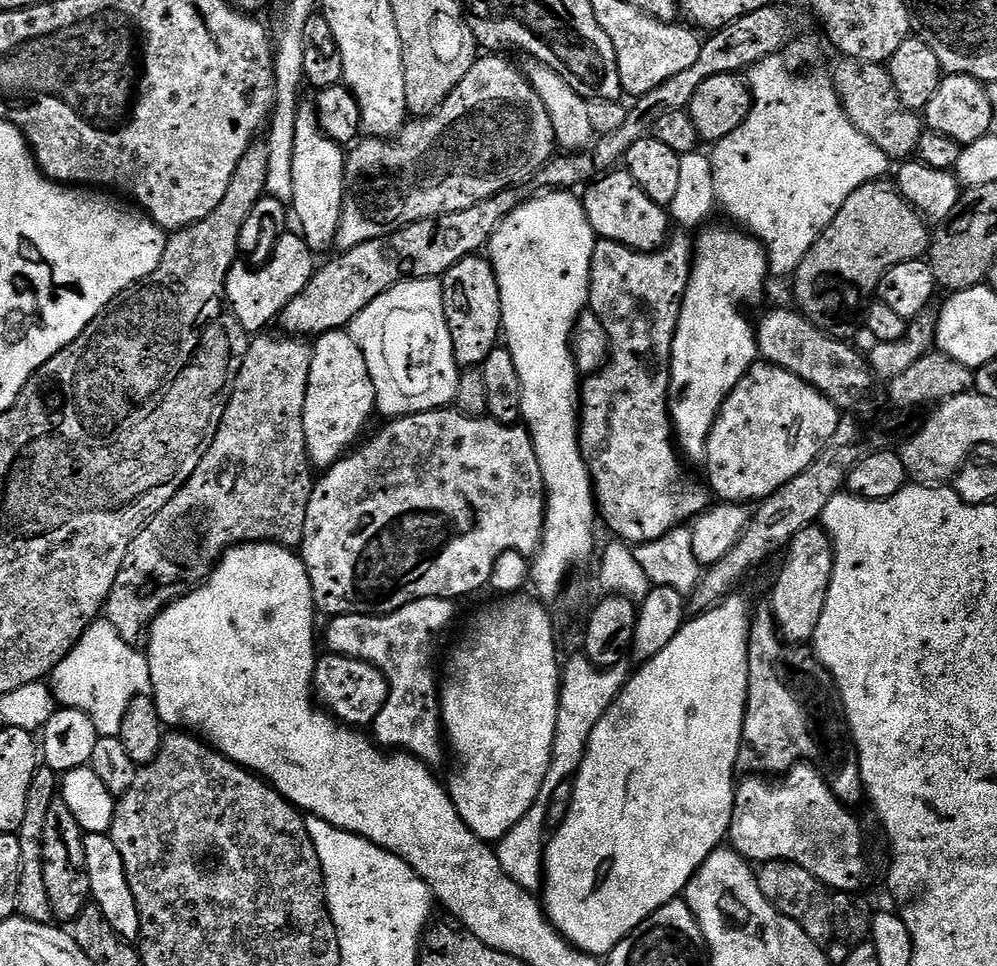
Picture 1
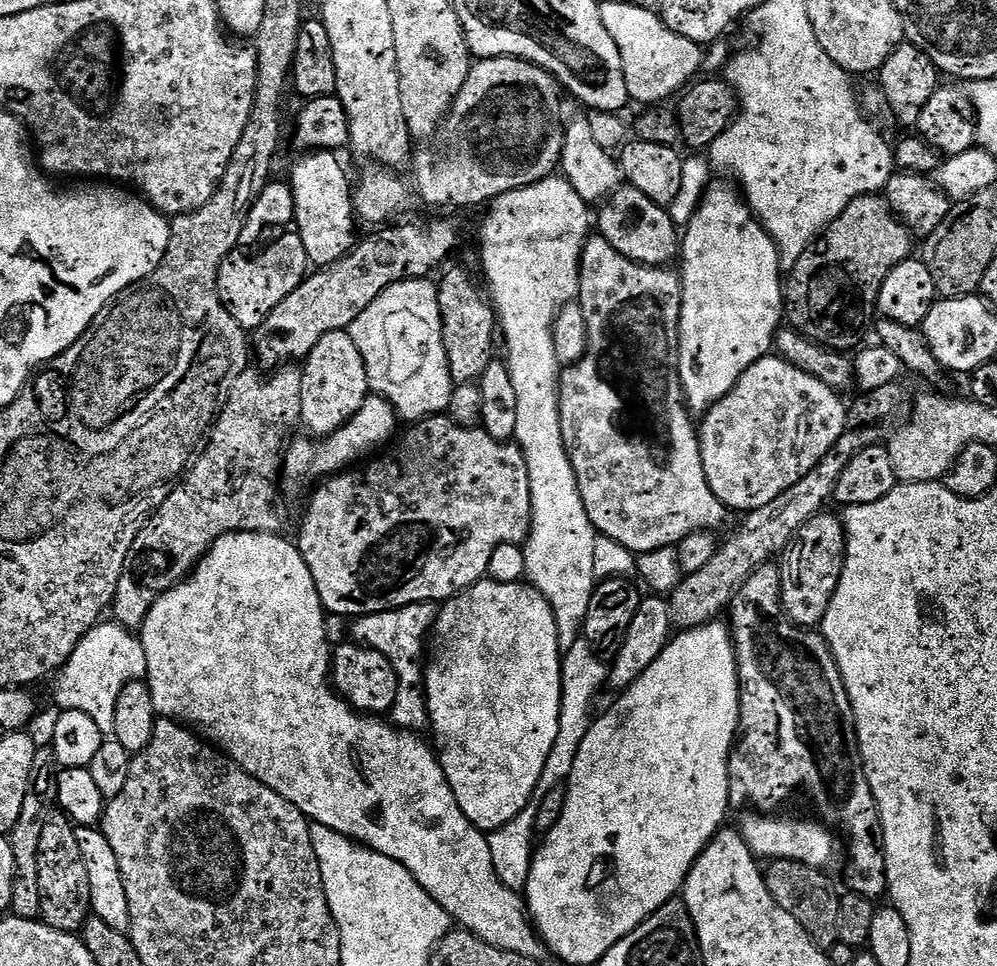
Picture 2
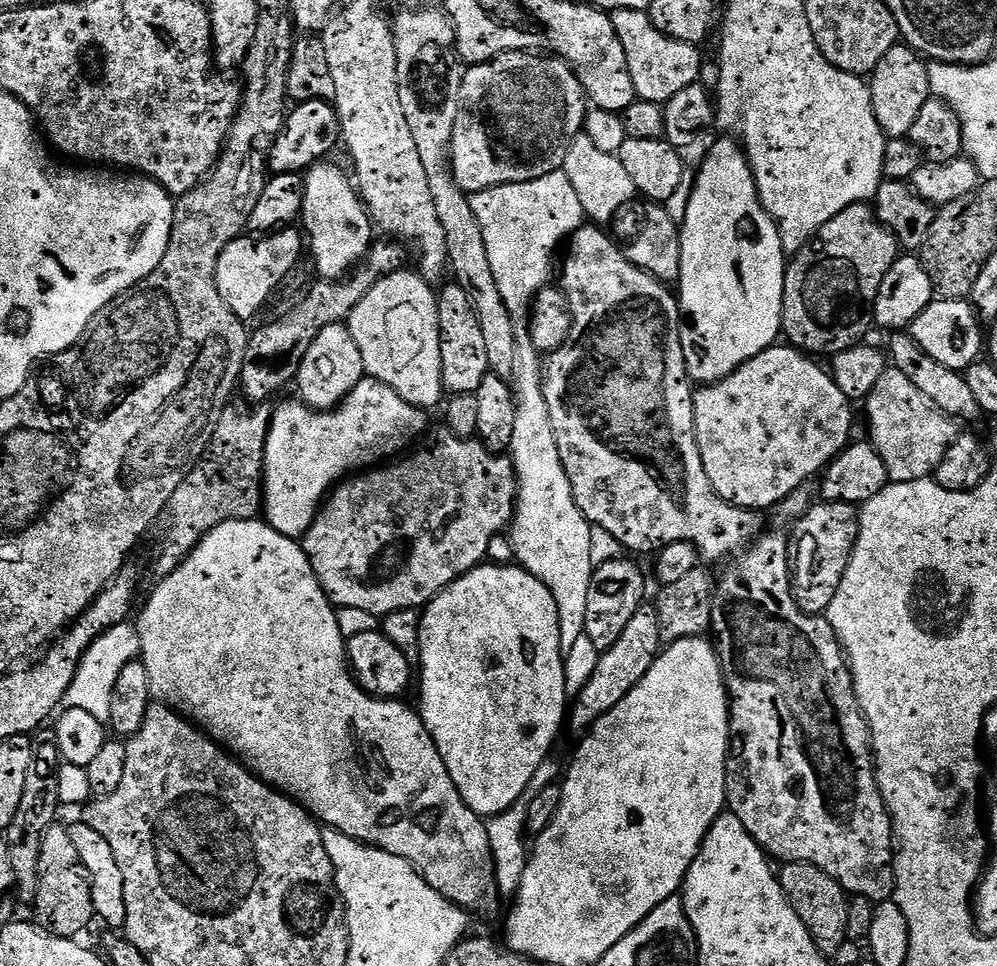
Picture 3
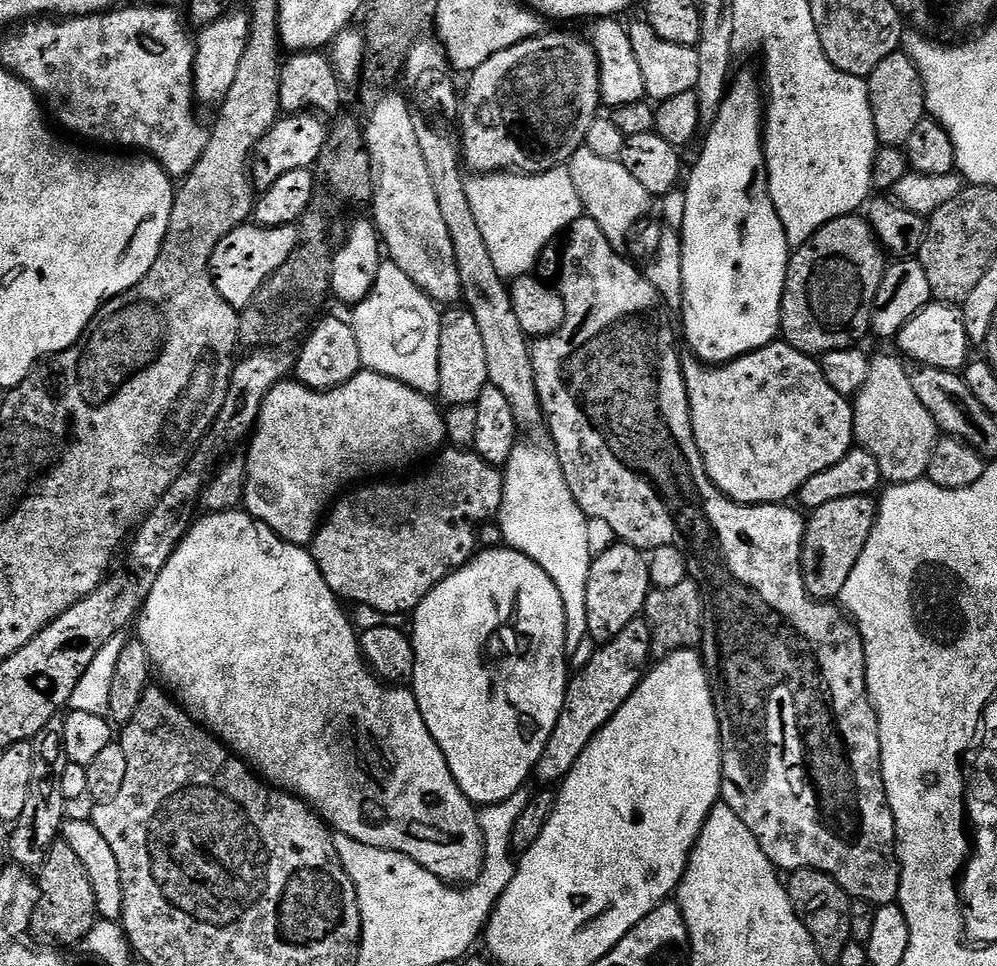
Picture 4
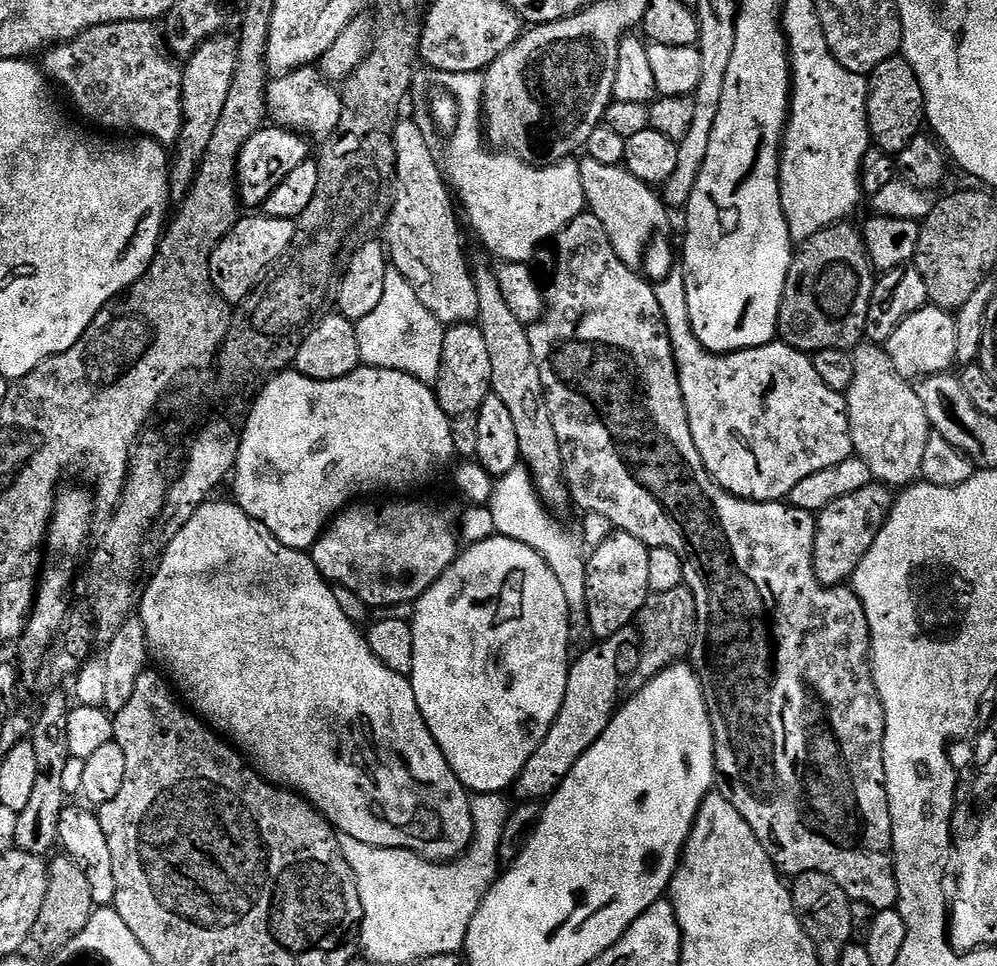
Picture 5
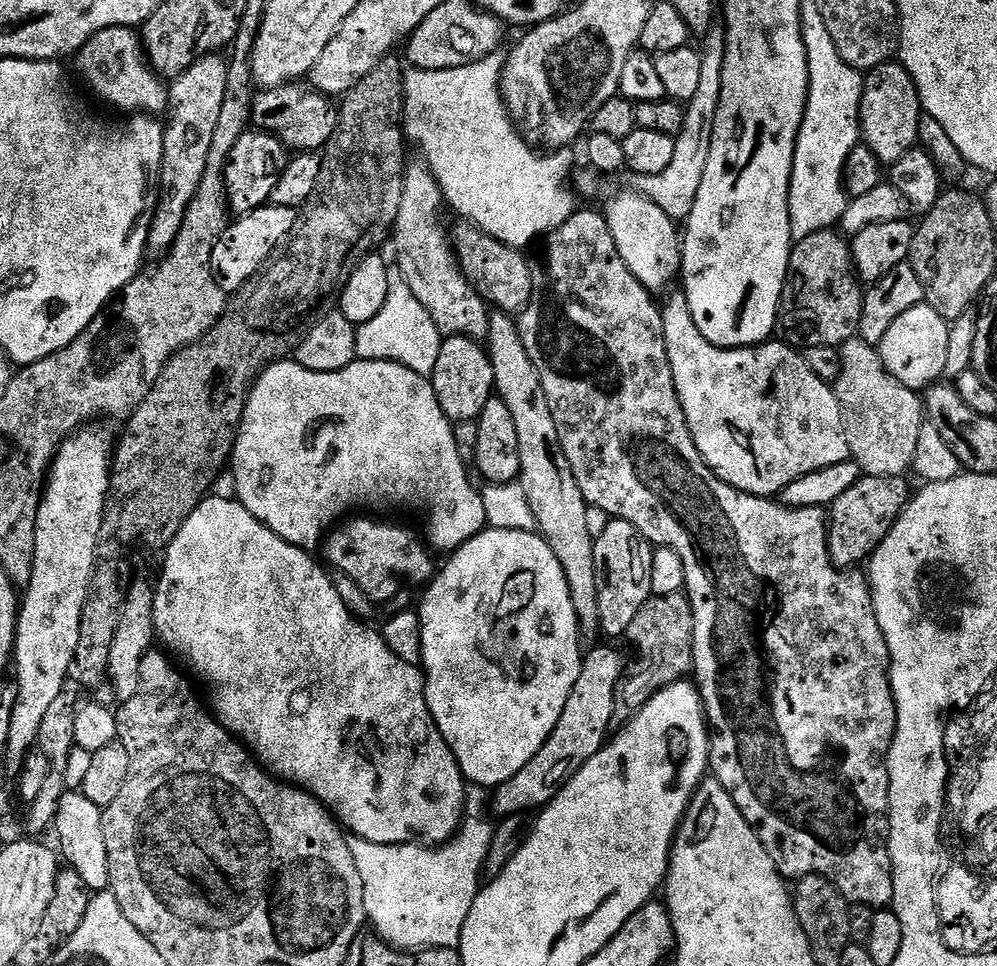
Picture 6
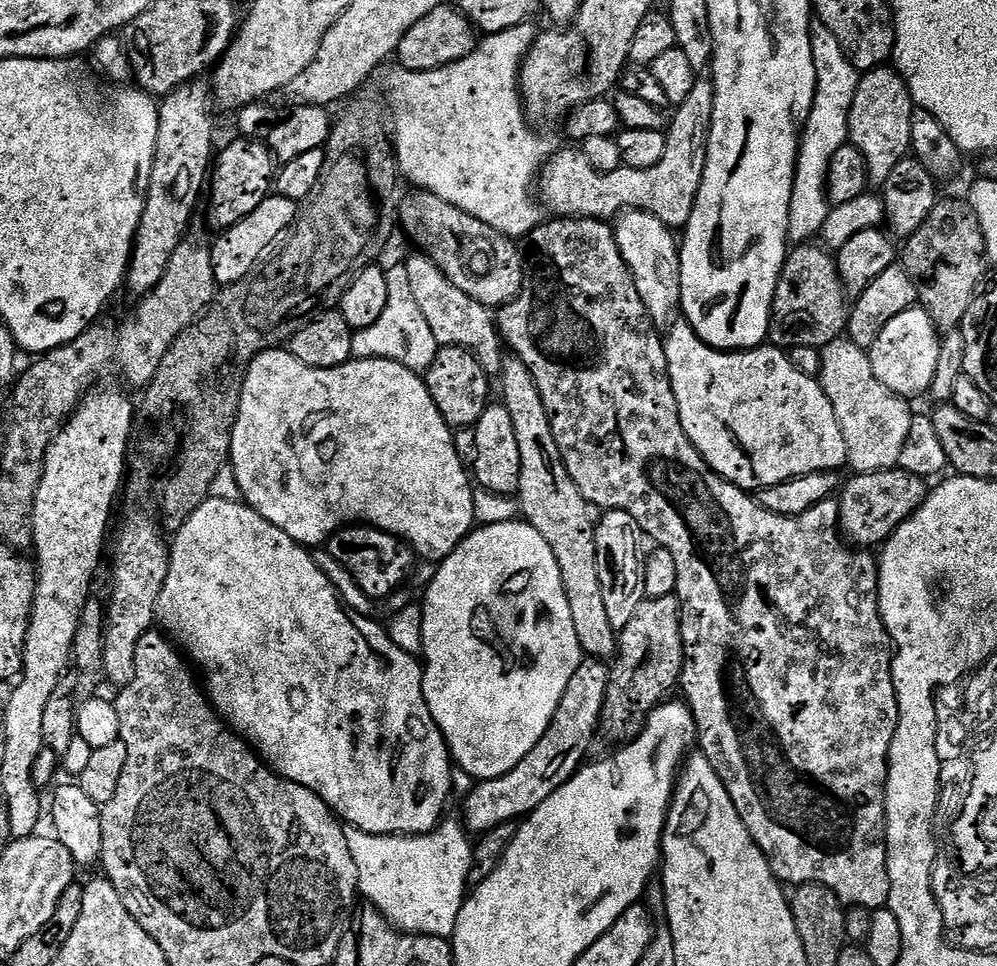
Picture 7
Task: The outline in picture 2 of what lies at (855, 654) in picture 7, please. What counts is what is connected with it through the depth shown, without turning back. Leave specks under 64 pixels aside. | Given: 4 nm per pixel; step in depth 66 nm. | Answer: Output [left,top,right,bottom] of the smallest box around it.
[560,234,888,898]

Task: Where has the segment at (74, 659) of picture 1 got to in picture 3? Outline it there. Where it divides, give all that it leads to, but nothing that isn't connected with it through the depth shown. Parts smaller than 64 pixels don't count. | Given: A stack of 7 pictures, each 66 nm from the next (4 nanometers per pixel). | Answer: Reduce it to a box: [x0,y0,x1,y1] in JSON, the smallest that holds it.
[63,622,140,725]

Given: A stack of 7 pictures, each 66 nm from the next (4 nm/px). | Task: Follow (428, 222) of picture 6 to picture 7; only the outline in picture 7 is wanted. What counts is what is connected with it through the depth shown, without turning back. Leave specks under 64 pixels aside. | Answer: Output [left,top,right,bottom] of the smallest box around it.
[406,254,506,377]

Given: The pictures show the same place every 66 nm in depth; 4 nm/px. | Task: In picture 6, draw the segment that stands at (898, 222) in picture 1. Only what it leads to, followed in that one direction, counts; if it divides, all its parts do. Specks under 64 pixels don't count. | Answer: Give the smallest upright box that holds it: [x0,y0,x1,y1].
[775,230,864,350]

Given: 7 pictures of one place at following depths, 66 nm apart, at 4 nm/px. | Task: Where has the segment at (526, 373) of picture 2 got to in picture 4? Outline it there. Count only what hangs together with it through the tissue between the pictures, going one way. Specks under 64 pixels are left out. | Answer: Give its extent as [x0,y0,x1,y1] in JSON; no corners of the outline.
[465,167,594,657]

